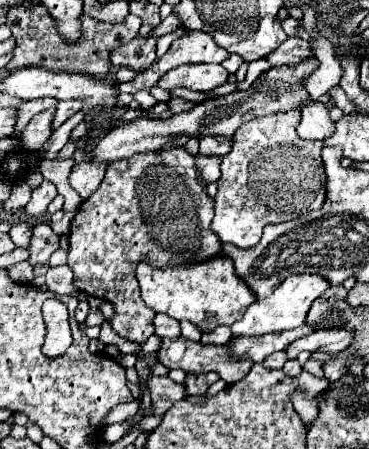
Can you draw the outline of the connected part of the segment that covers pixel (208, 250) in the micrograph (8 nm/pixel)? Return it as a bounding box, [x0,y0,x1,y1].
[67,147,223,345]

